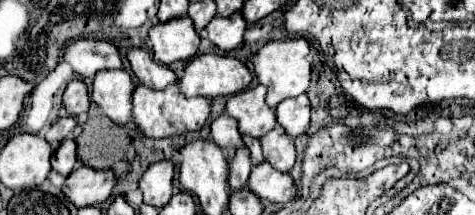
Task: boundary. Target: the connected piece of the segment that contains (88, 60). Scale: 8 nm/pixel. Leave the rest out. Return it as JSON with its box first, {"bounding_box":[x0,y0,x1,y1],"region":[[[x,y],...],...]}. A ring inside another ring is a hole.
{"bounding_box":[64,40,122,78],"region":[[[74,40],[64,50],[64,62],[84,78],[104,70],[104,68],[122,68],[120,54],[112,42],[94,42],[94,40]]]}

